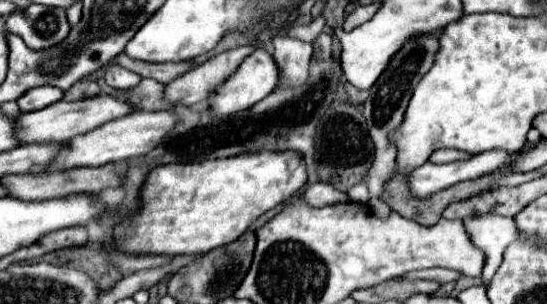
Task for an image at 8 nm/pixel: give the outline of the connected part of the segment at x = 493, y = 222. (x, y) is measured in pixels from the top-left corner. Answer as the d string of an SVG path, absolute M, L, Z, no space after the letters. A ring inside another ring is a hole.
M496 213L472 215L464 219L466 233L476 249L480 249L486 257L486 265L482 271L484 287L490 285L496 269L502 263L502 253L510 241L518 239L518 229L512 217L502 217Z

